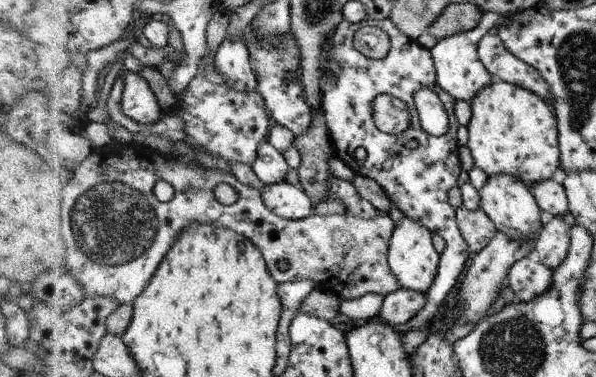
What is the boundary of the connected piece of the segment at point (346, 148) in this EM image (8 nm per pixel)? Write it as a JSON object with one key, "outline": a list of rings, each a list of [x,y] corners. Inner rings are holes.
{"outline":[[[365,17],[358,23],[343,20],[328,34],[326,41],[329,47],[322,51],[322,59],[327,59],[327,63],[331,65],[320,79],[320,107],[327,121],[334,156],[341,159],[356,175],[374,179],[404,217],[423,223],[423,227],[441,235],[445,240],[442,261],[427,294],[427,303],[403,325],[401,335],[425,330],[439,315],[471,259],[470,248],[459,231],[458,220],[455,219],[456,209],[451,207],[449,198],[450,190],[457,186],[461,173],[460,146],[457,144],[457,129],[460,125],[453,113],[456,99],[450,92],[433,84],[449,118],[449,129],[445,135],[437,137],[419,127],[414,97],[421,82],[434,83],[438,79],[433,53],[399,31],[390,19],[379,21]],[[363,25],[377,25],[389,35],[391,47],[387,57],[380,60],[368,58],[353,47],[353,36]],[[383,94],[405,101],[411,115],[411,125],[407,131],[399,135],[389,135],[375,127],[373,101]]]}

